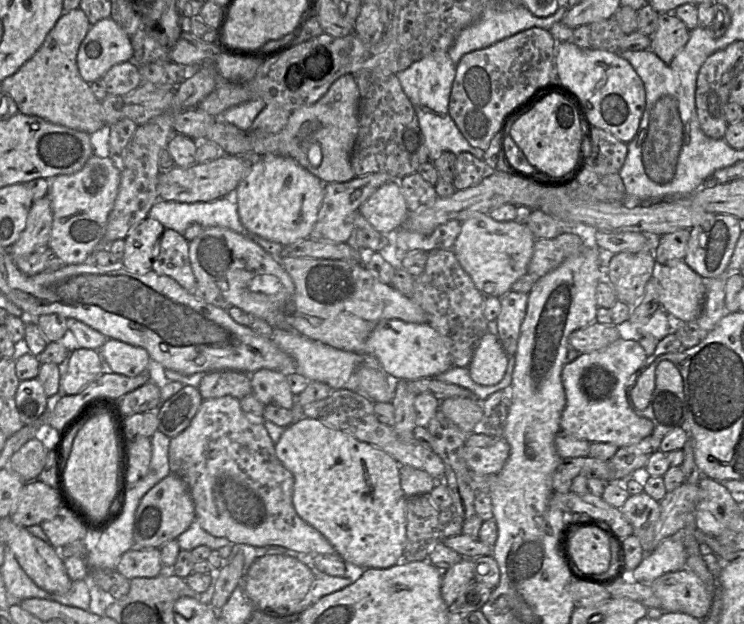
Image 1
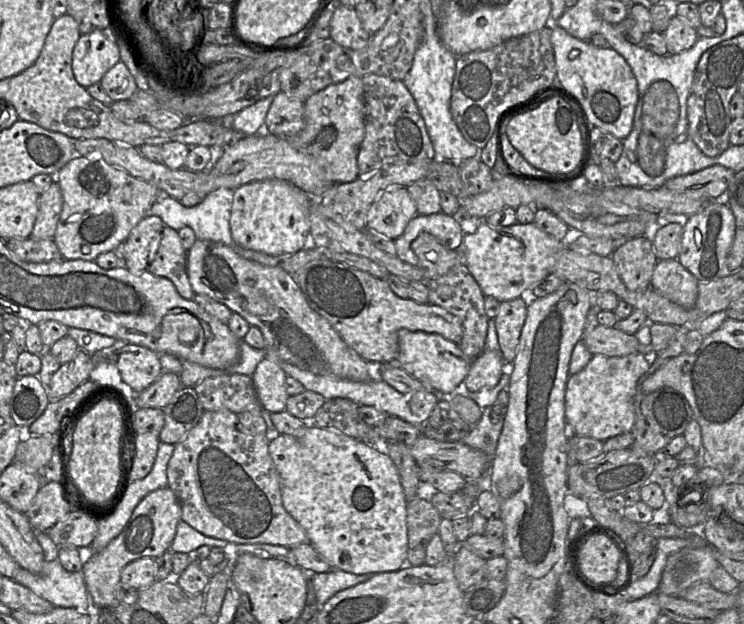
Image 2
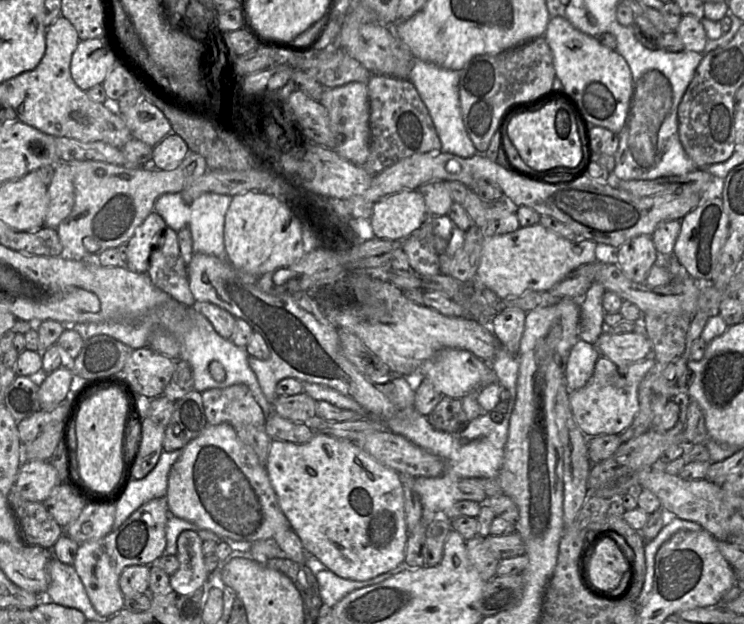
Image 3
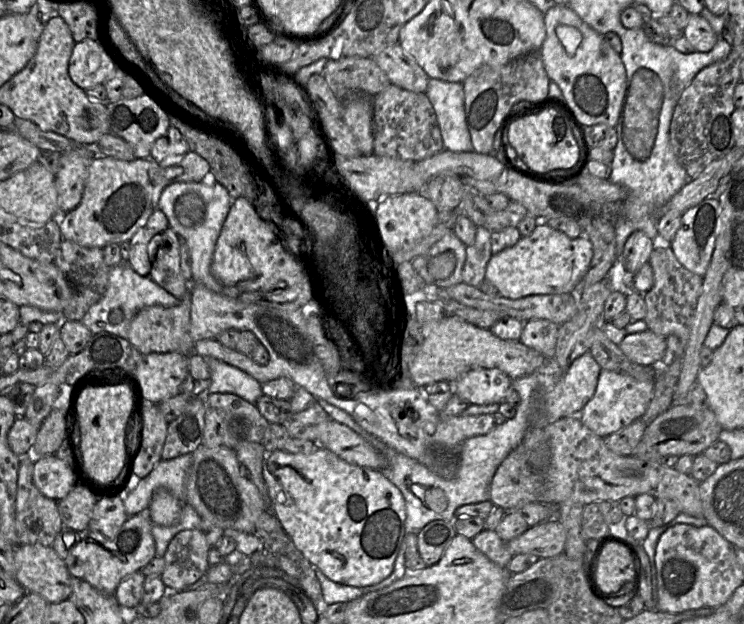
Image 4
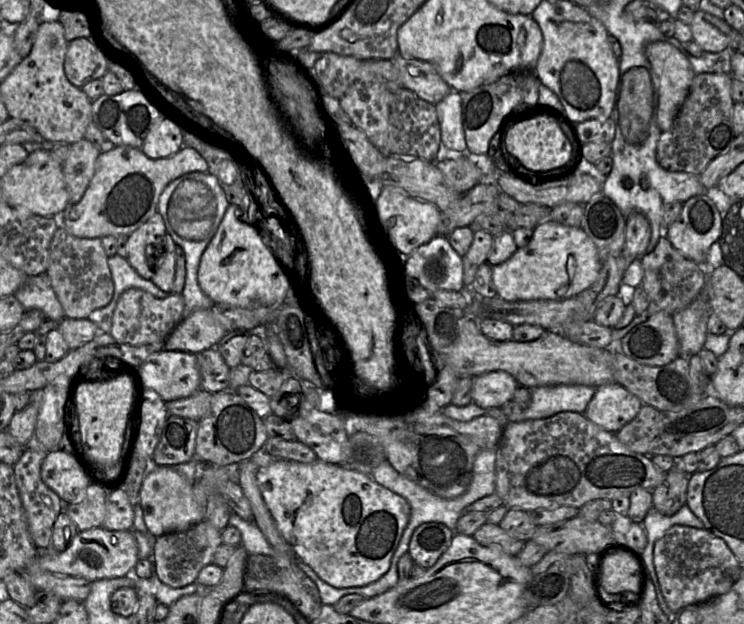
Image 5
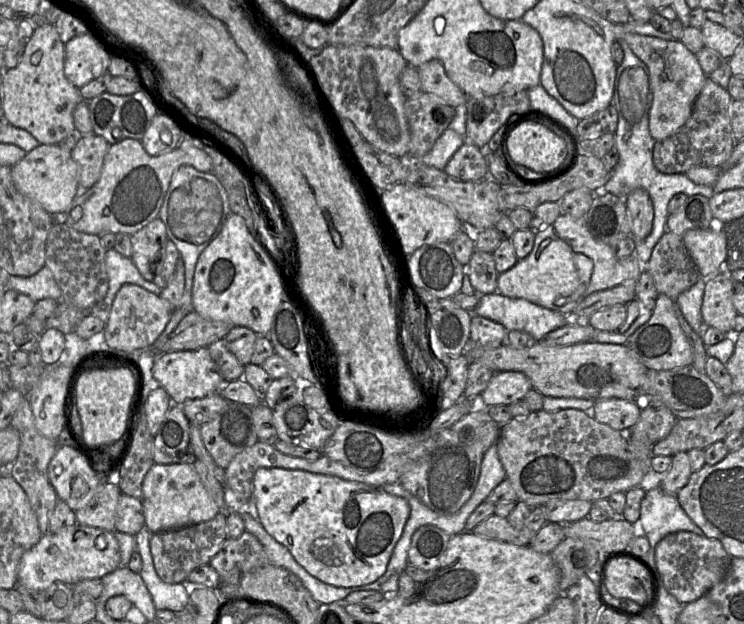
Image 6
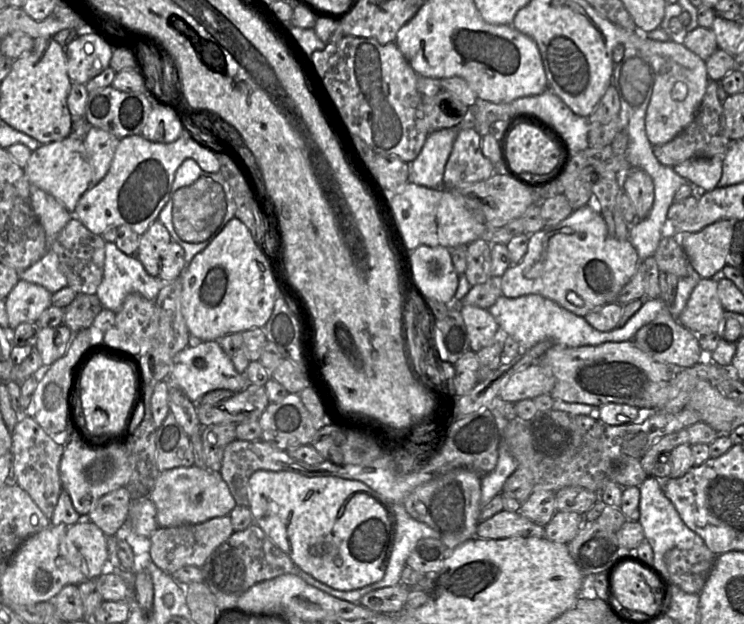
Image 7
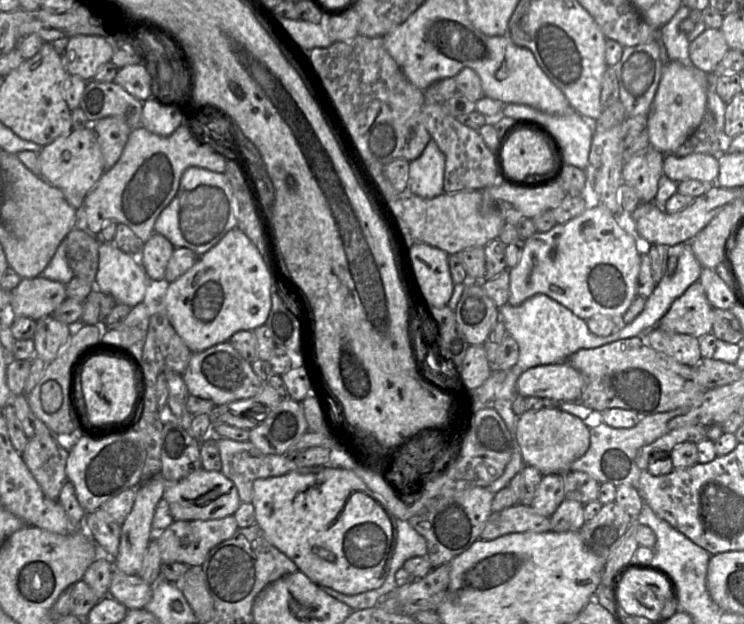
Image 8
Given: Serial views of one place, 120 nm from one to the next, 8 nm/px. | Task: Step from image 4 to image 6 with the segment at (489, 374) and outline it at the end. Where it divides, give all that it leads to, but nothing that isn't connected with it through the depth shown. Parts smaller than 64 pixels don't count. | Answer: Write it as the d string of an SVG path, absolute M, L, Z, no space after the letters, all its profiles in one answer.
M497 372L481 393L482 404L487 407L510 405L523 400L531 389L534 389L532 383L524 373Z

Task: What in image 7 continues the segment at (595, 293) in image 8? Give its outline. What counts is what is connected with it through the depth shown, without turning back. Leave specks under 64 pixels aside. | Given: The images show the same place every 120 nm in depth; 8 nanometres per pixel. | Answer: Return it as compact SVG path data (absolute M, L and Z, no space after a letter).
M586 205L560 223L529 235L524 257L505 271L499 279L499 286L505 297L538 294L585 317L594 309L616 302L639 263L630 240L612 237L596 205Z

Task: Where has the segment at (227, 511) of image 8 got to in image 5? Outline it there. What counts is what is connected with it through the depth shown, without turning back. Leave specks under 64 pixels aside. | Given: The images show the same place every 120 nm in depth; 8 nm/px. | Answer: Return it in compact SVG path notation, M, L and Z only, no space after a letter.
M156 466L144 478L138 496L147 529L155 537L190 529L204 520L204 509L196 502L191 485L171 466Z

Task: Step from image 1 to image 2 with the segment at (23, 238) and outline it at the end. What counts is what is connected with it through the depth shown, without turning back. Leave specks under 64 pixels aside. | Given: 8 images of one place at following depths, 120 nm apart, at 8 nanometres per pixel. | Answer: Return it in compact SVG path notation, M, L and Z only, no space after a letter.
M57 182L41 193L38 213L31 233L34 239L53 239L63 206L63 197Z

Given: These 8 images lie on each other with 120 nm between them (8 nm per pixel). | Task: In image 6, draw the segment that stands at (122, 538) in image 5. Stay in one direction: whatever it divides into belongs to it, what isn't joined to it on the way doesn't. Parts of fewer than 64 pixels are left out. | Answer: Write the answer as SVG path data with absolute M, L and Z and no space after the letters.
M76 523L57 533L43 534L40 541L27 550L20 561L17 574L17 586L36 591L44 591L55 582L74 586L87 579L101 579L120 566L120 551L114 532Z

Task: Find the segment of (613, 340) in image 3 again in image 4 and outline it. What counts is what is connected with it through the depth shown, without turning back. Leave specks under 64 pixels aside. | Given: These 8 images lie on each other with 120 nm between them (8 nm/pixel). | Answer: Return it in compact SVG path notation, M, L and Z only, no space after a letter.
M646 329L642 332L627 334L618 346L630 361L651 366L663 359L666 338Z

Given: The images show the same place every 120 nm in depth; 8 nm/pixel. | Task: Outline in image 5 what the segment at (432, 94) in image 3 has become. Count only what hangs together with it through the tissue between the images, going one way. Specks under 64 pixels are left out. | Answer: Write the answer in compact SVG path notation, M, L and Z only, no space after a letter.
M451 90L435 105L440 124L442 145L453 151L468 152L462 126L462 97Z

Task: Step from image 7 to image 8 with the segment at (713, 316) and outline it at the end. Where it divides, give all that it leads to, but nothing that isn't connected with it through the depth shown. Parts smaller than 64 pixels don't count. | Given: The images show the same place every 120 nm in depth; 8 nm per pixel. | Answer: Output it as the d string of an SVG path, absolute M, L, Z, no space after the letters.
M696 281L670 306L657 327L677 334L687 334L700 339L712 333L713 307L703 286Z

